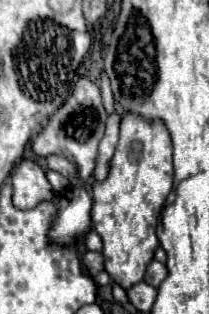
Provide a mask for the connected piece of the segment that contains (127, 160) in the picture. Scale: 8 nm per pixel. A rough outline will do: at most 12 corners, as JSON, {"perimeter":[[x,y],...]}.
{"perimeter":[[126,114],[92,226],[130,290],[158,248],[172,190],[164,124]]}

